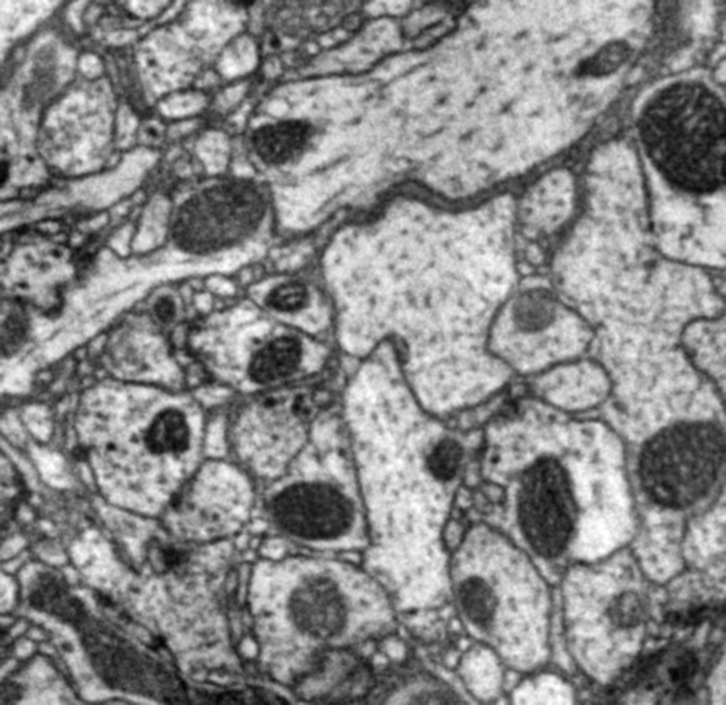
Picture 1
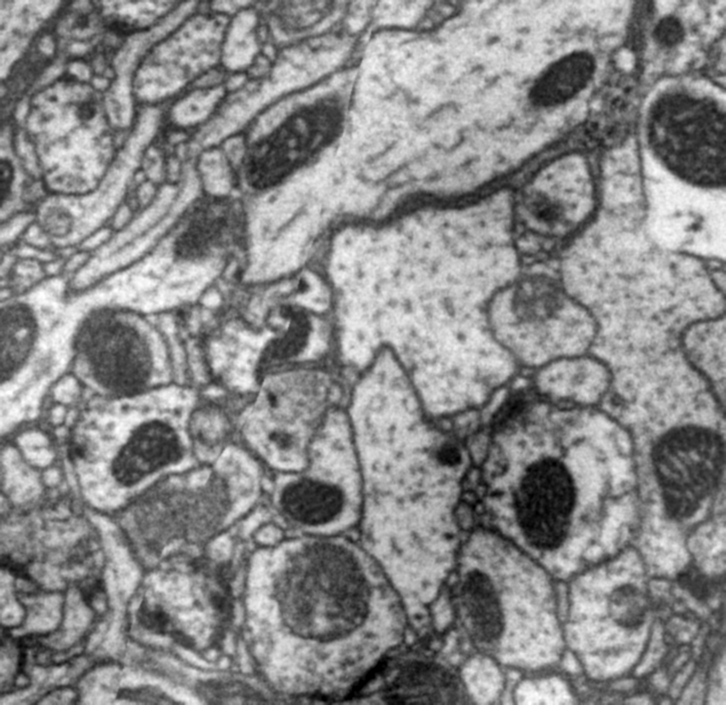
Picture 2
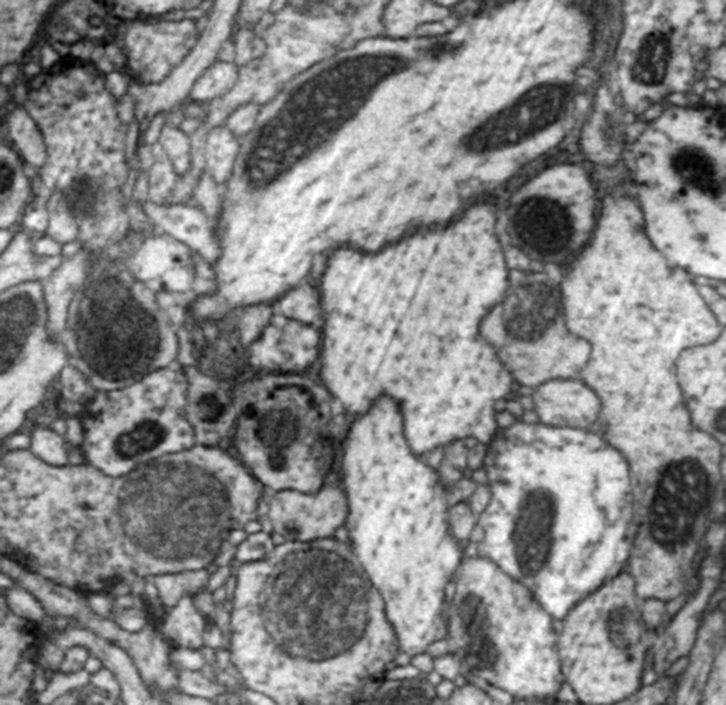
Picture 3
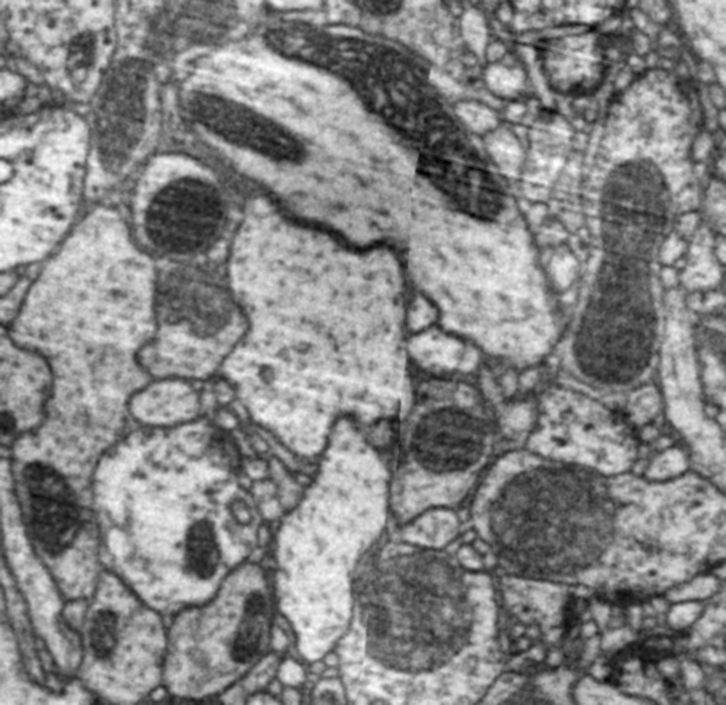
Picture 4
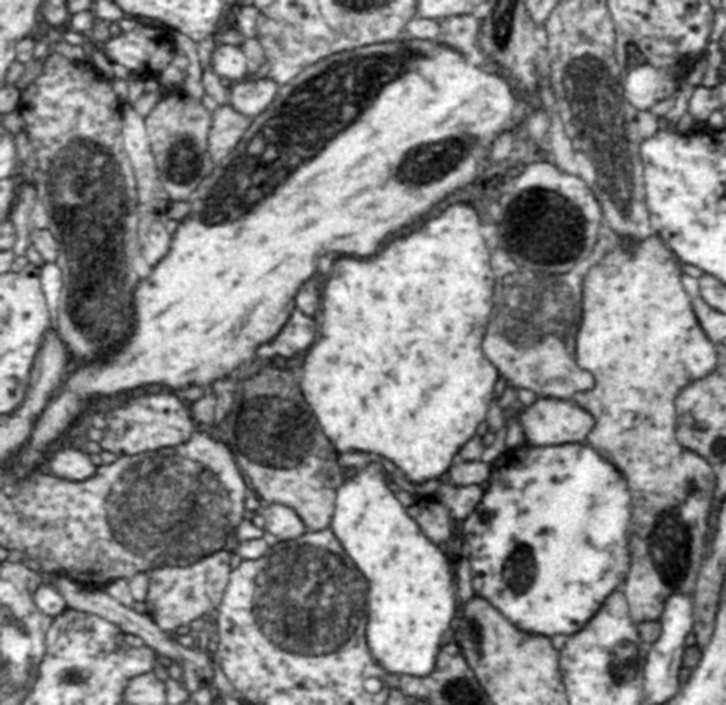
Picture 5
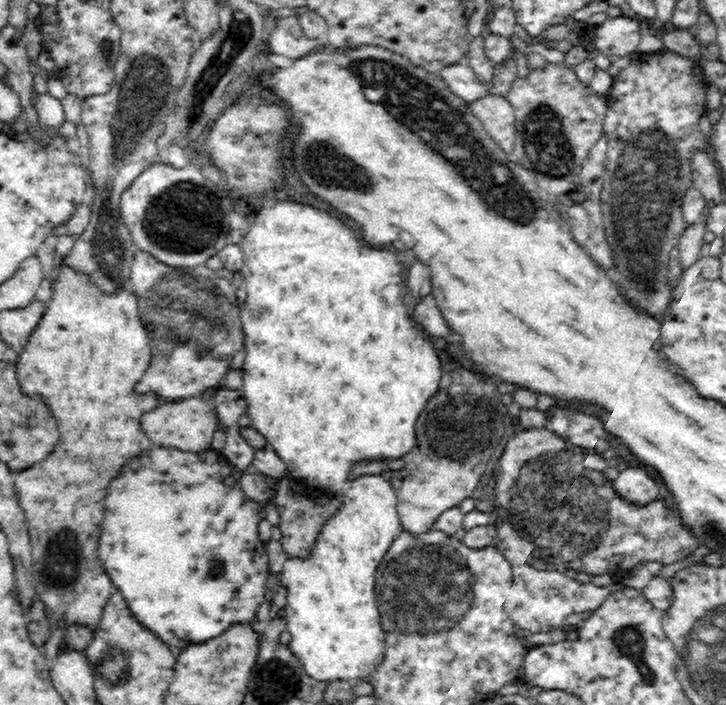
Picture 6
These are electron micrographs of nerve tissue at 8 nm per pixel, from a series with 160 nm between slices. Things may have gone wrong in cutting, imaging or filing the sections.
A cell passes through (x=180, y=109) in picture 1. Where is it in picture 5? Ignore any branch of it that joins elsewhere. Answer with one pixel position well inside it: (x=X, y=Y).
(x=228, y=61)

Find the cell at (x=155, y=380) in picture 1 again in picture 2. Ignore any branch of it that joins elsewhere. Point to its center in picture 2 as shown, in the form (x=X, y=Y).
(x=108, y=347)

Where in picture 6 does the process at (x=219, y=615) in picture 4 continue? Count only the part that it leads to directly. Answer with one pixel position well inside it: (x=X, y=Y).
(x=210, y=678)

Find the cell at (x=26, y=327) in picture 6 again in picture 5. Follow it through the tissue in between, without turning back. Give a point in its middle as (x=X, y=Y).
(x=717, y=326)

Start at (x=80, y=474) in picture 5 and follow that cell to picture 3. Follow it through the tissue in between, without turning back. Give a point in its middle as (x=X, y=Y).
(x=48, y=446)

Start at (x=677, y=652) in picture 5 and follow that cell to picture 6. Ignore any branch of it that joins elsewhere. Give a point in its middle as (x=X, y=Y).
(x=70, y=674)

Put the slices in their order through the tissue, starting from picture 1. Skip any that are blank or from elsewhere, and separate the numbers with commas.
1, 2, 3, 4, 5, 6

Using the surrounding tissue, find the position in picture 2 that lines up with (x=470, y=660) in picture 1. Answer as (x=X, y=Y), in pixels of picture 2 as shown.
(x=475, y=647)

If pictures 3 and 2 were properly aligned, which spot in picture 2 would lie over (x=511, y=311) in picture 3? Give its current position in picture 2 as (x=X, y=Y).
(x=516, y=298)

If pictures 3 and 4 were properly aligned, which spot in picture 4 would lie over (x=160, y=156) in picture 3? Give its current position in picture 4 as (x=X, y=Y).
(x=564, y=166)

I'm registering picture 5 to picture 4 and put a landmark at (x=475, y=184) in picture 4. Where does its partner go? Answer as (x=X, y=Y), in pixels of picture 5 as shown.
(x=249, y=174)

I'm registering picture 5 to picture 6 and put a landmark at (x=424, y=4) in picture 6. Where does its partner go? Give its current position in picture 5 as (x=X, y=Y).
(x=306, y=13)

